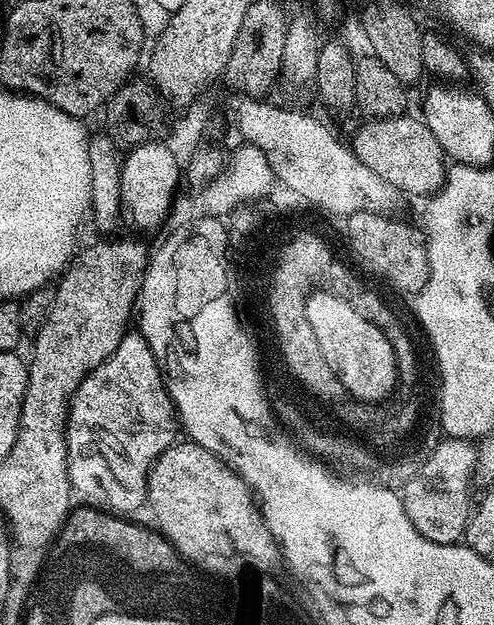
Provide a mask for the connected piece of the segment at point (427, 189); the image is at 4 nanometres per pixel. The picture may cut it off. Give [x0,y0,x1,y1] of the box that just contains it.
[349,116,449,199]

